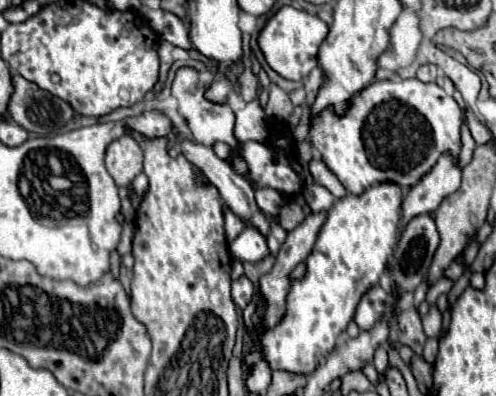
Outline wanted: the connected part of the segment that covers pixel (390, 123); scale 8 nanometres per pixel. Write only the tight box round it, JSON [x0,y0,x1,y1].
[309,79,461,195]

